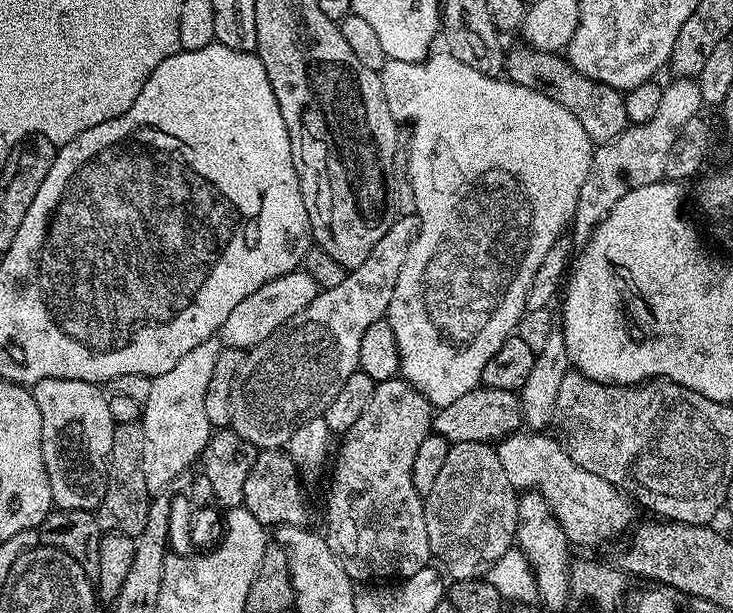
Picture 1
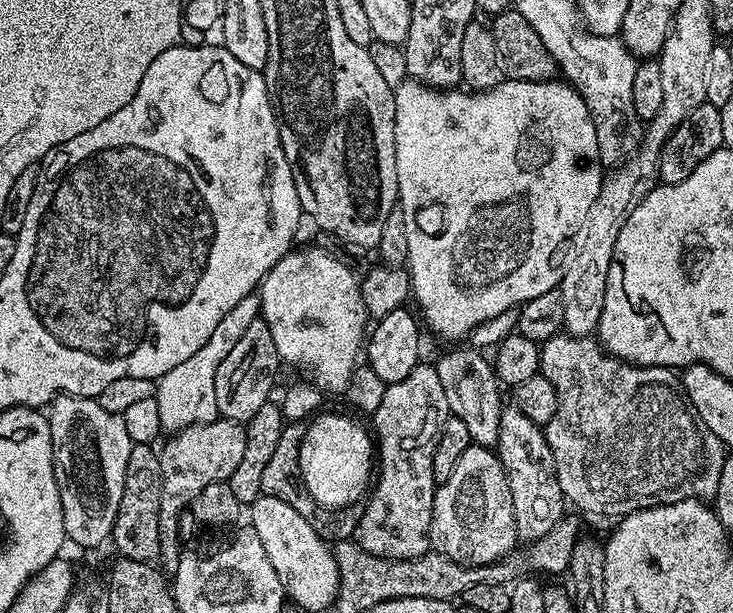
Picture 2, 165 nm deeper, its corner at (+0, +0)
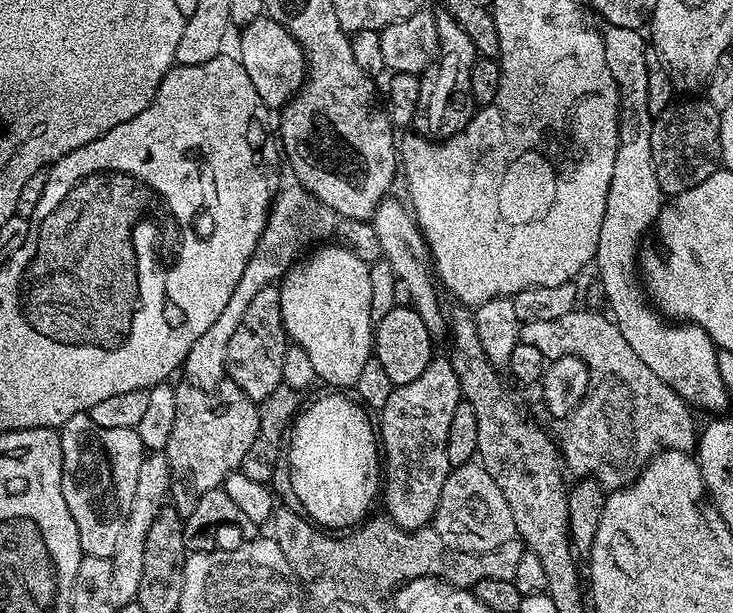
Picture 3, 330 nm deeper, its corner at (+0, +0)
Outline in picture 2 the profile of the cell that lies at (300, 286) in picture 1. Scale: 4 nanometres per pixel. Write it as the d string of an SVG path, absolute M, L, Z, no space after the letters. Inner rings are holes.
M319 246L299 248L287 252L260 281L260 316L266 322L274 338L274 346L278 346L278 354L285 365L297 364L302 371L309 372L312 375L309 376L311 383L321 392L343 394L350 382L350 374L358 367L366 344L366 313L360 293L361 281L357 273L342 266L342 262L338 262L338 258L334 258L326 249Z

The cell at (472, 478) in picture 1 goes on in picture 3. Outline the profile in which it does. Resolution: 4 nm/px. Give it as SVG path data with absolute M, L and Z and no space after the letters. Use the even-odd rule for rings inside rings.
M479 462L464 464L448 473L434 527L442 542L458 552L489 552L517 535L506 494L498 490L498 482Z

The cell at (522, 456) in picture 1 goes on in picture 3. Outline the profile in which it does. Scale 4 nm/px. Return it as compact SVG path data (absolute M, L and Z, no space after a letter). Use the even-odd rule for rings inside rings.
M385 198L378 206L378 210L372 215L370 223L374 226L374 231L378 233L378 242L382 245L384 259L390 262L394 270L399 287L409 296L411 307L426 322L426 330L431 335L434 342L447 339L448 322L446 319L446 308L440 305L441 293L438 291L437 281L434 279L434 265L432 254L428 251L428 244L424 241L424 235L409 209L404 208L393 198Z

